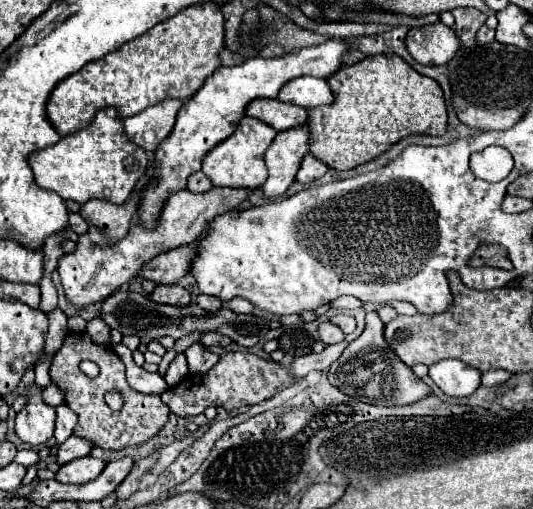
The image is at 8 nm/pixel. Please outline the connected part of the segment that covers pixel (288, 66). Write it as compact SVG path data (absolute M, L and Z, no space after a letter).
M329 39L325 43L305 47L295 53L285 53L283 57L253 57L235 67L219 67L213 75L205 79L203 87L183 103L171 135L155 149L155 183L149 183L143 193L139 221L147 227L155 225L155 219L159 217L159 207L163 207L163 199L167 199L169 193L175 193L187 185L187 177L201 169L201 157L235 131L237 123L245 115L247 105L253 99L275 99L279 89L295 77L313 75L327 79L343 67L347 55L347 39Z

